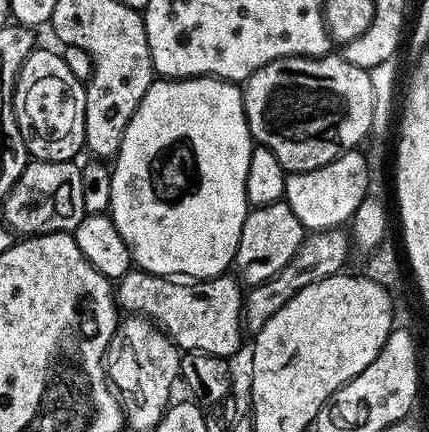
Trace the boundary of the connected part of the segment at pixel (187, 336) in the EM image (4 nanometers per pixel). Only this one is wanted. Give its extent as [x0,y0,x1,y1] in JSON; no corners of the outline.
[115,270,243,358]

